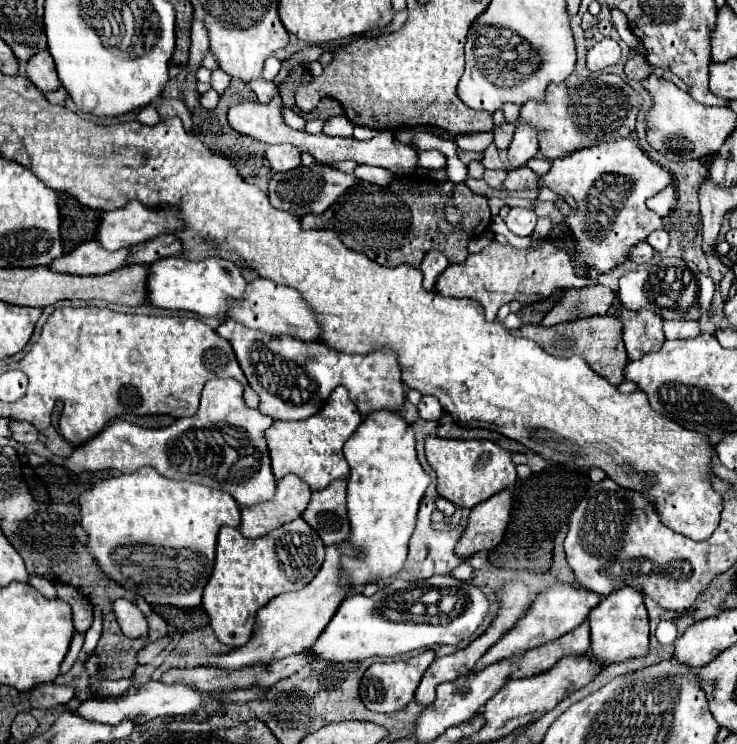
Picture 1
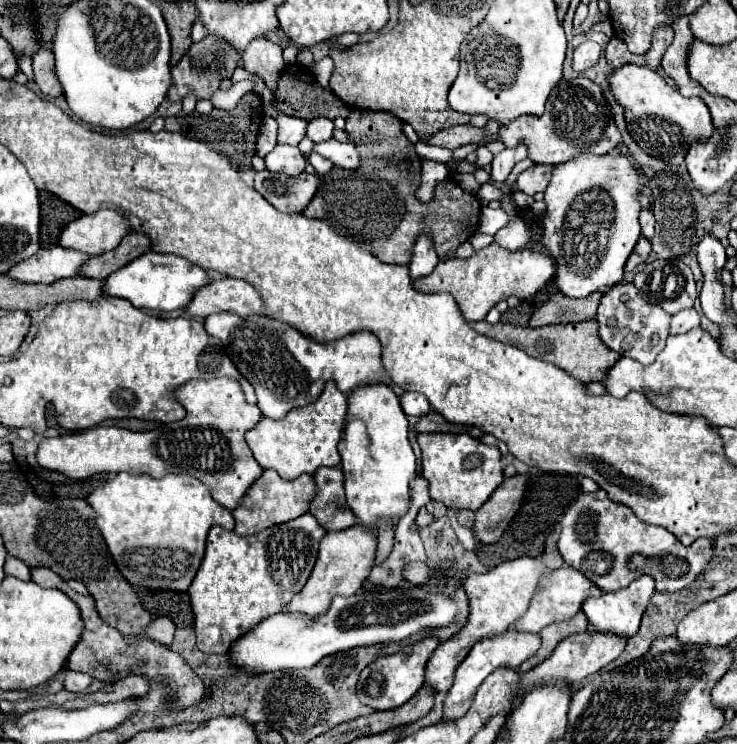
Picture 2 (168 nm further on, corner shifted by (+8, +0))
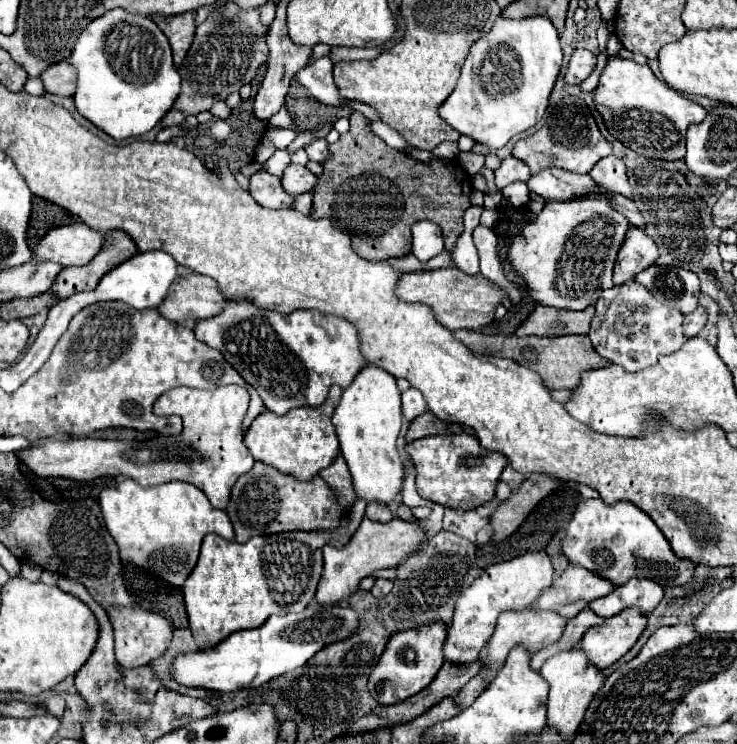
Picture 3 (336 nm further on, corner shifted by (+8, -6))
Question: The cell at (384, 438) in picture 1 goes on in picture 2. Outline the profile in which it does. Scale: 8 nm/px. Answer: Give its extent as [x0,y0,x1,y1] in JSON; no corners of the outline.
[339,385,417,531]

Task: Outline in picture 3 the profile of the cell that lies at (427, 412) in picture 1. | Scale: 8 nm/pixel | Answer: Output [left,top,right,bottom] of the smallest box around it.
[403,387,427,421]

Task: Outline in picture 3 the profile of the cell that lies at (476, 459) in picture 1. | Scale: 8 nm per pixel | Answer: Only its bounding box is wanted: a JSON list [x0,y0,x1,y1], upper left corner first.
[405,435,507,511]

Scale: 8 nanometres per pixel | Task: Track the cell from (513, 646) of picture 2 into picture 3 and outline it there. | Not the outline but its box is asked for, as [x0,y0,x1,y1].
[483,607,565,681]

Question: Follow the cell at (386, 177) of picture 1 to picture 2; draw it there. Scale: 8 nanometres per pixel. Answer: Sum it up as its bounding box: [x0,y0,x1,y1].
[313,139,361,169]

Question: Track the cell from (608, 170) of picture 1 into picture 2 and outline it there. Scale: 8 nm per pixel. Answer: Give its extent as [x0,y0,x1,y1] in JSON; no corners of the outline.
[543,153,643,297]

